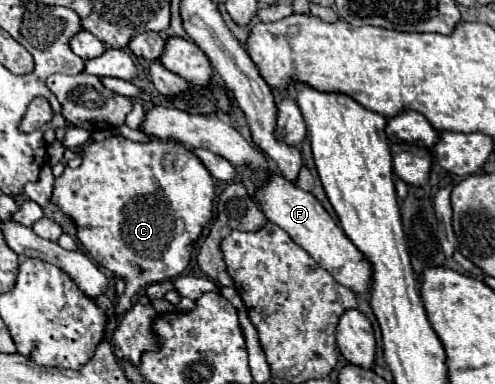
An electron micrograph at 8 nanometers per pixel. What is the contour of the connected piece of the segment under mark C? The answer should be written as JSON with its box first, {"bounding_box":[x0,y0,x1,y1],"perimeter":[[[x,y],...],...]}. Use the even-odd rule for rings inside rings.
{"bounding_box":[52,137,216,315],"perimeter":[[[108,137],[104,141],[88,143],[80,155],[80,167],[66,167],[56,179],[52,203],[74,219],[78,239],[86,251],[102,267],[126,281],[126,291],[114,307],[114,315],[124,315],[132,307],[132,297],[142,287],[178,277],[188,267],[192,245],[212,219],[212,201],[216,197],[214,179],[192,149],[178,141],[150,139],[146,143],[136,143],[124,137]]]}

